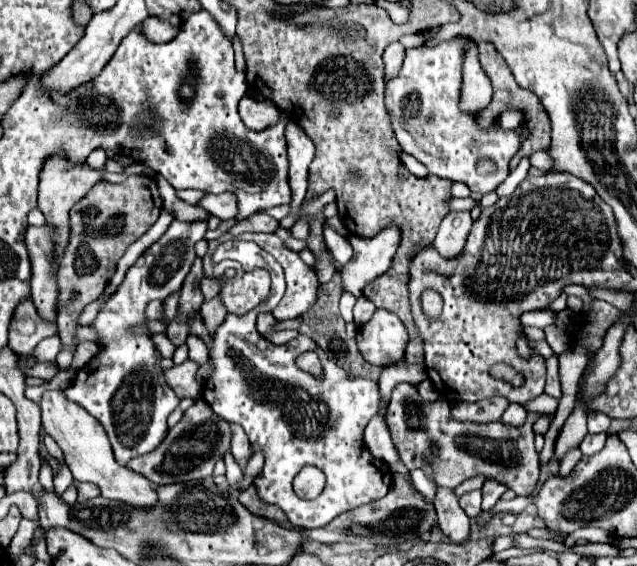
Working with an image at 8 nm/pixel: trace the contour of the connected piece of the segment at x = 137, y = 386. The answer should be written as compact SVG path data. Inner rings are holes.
M175 219L173 225L161 235L161 239L155 241L135 261L135 265L127 271L123 283L119 285L117 293L111 295L111 299L105 303L105 307L99 311L99 317L93 323L99 331L99 347L101 347L99 355L93 357L81 371L77 372L73 387L64 391L65 397L69 401L85 407L103 425L103 429L109 435L109 441L111 441L111 447L113 447L113 453L115 453L115 459L119 465L127 465L129 459L153 451L167 435L167 417L179 405L179 397L171 391L171 387L163 379L163 369L159 367L161 355L155 349L155 345L151 343L149 331L143 329L143 333L141 331L131 333L131 327L145 323L145 305L151 299L163 299L183 285L183 277L187 277L187 273L195 261L195 243L205 237L207 229L209 229L207 221L185 223L185 221Z

